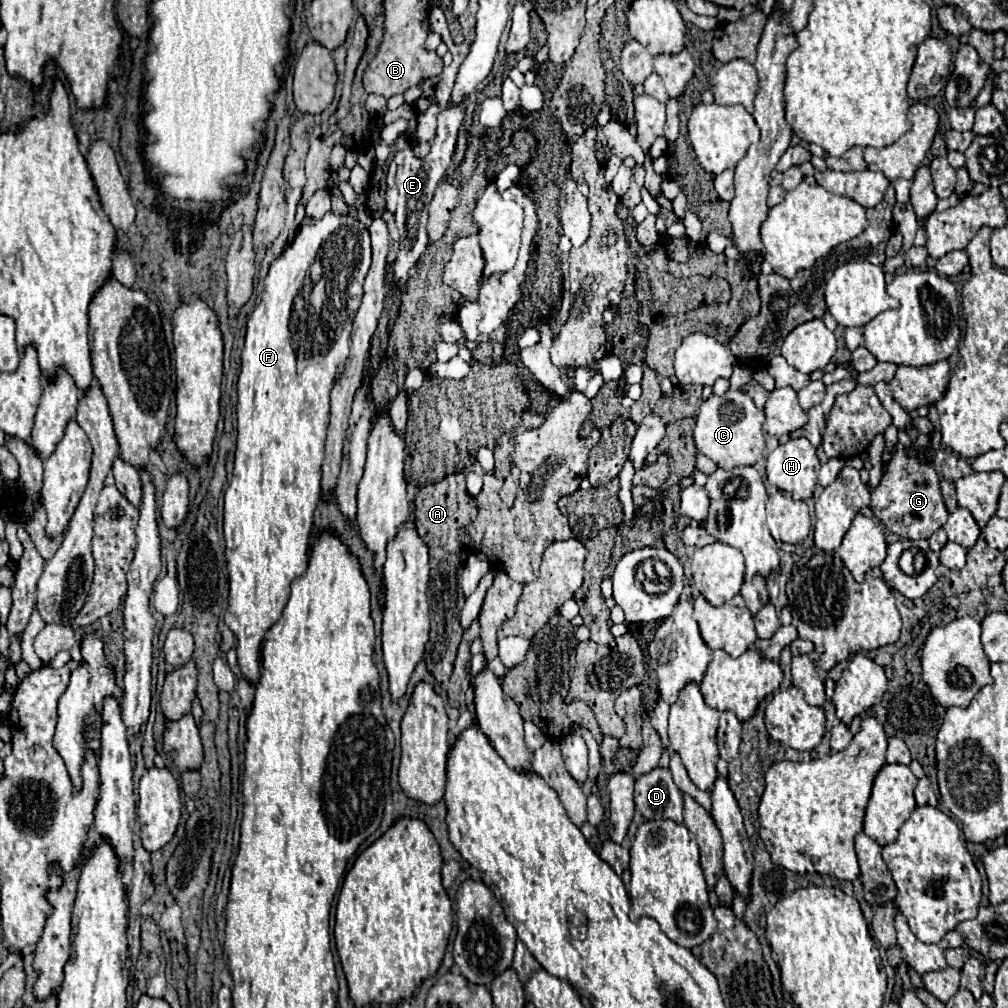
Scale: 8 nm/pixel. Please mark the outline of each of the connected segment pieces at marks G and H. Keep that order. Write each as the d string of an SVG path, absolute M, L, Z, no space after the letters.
M900 442L894 444L892 458L886 464L886 472L880 478L880 484L872 490L870 510L874 516L896 536L904 540L930 538L940 526L948 520L948 510L940 492L940 476L934 470L932 462L922 462L920 456L910 456L906 446Z
M790 438L768 454L766 476L772 486L786 490L794 500L808 500L818 482L820 460L806 438Z

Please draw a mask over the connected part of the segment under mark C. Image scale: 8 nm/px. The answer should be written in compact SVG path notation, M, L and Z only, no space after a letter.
M728 390L724 396L712 394L702 402L700 412L696 416L694 442L700 454L712 458L724 470L732 470L734 466L756 464L764 452L764 434L762 424L766 416L756 408L752 398L744 390Z

